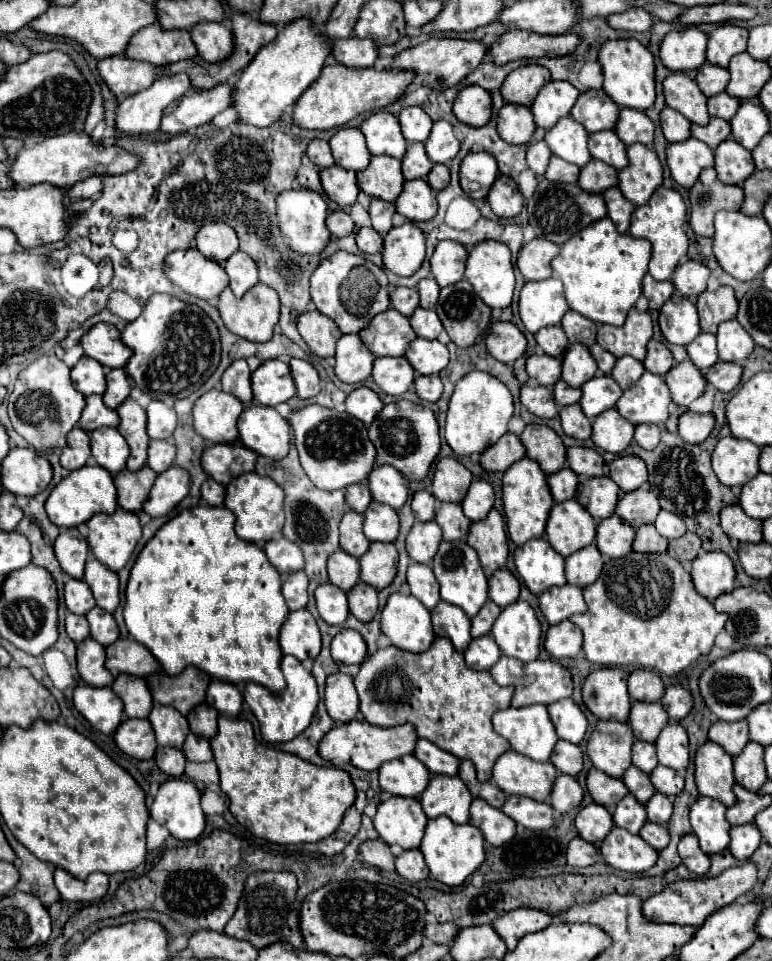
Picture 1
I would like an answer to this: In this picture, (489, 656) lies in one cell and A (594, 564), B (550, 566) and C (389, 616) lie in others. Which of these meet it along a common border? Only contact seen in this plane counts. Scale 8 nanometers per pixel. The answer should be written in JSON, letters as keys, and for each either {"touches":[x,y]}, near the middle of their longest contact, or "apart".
{"A":"apart","B":"apart","C":"apart"}

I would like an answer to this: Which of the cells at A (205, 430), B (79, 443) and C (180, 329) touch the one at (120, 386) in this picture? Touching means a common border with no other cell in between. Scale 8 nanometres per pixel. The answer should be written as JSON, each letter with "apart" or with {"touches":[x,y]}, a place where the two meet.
{"A":"apart","B":"apart","C":{"touches":[128,377]}}

